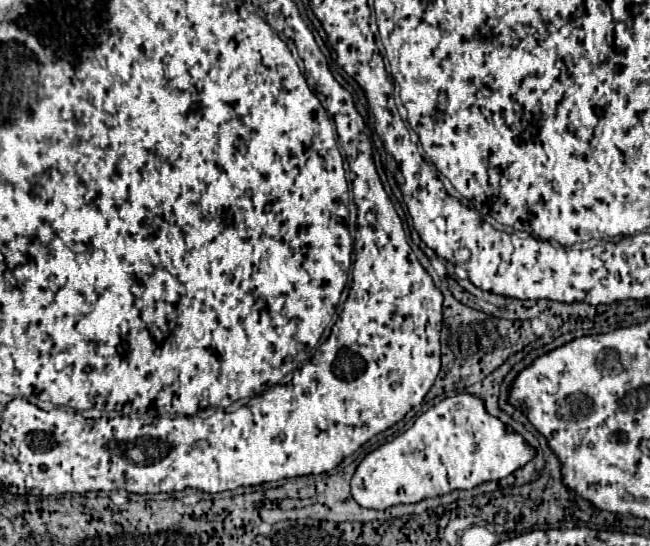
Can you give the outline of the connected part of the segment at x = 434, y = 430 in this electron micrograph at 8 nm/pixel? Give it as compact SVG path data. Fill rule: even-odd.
M463 392L431 406L407 432L369 452L351 478L351 496L369 510L417 504L453 490L501 480L533 458L535 448L521 434L507 432L505 424L485 410L481 398Z

